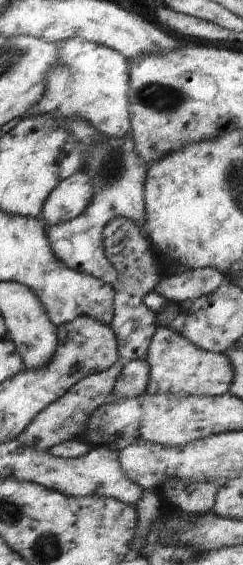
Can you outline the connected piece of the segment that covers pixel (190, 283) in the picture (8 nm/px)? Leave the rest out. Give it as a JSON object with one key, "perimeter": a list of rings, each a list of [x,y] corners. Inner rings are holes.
{"perimeter":[[[216,268],[186,269],[174,275],[162,275],[161,282],[153,292],[158,292],[171,303],[180,303],[212,294],[225,281]]]}

